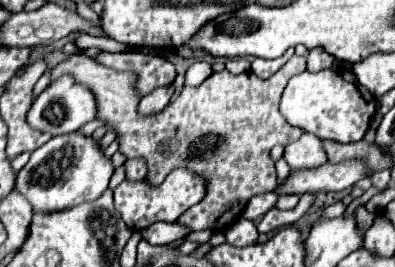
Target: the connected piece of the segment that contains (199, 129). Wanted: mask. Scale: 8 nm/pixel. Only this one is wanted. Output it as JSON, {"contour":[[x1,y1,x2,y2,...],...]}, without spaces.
{"contour":[[73,54,47,72,51,82,61,76,73,76,93,92,97,100,97,120,105,122,107,130,115,130,119,152,125,158,143,158,147,162,147,182,151,186,161,184,175,168,189,168,197,172,197,176,205,176,205,196,201,204,195,204,177,220,177,224,185,224,185,228,195,232,227,230,241,218,245,204,253,196,275,190,275,166,269,150,277,144,287,146,305,134,305,130,293,128,279,114,279,100,287,82,295,74,305,72,305,56,293,56,267,80,253,72,233,76,223,70,211,74,197,88,185,86,181,94,155,116,137,114,139,96,133,88,135,76,95,64,85,54]]}

